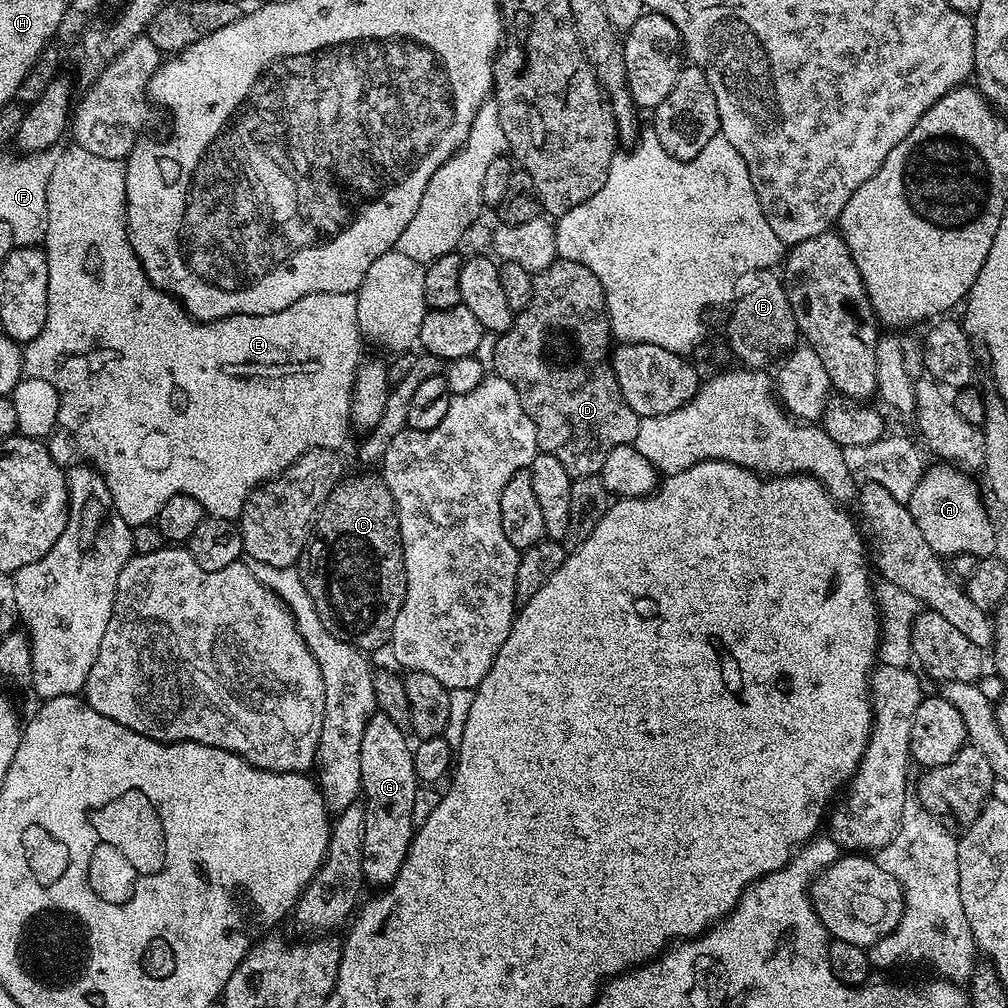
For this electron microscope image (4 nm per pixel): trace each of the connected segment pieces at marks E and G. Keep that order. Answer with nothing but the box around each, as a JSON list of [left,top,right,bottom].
[[23,146,362,526],[362,710,418,886]]

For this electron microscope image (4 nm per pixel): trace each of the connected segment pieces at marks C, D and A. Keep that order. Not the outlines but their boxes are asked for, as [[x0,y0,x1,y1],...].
[[299,476,406,654],[492,258,642,478],[907,463,996,558]]

